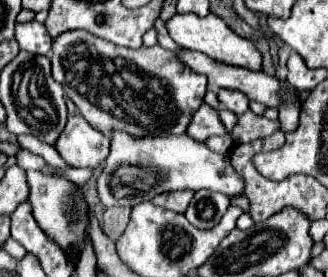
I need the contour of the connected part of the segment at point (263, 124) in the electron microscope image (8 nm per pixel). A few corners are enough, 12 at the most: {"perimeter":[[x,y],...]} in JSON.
{"perimeter":[[252,110],[238,116],[230,136],[240,142],[266,138],[280,128]]}

